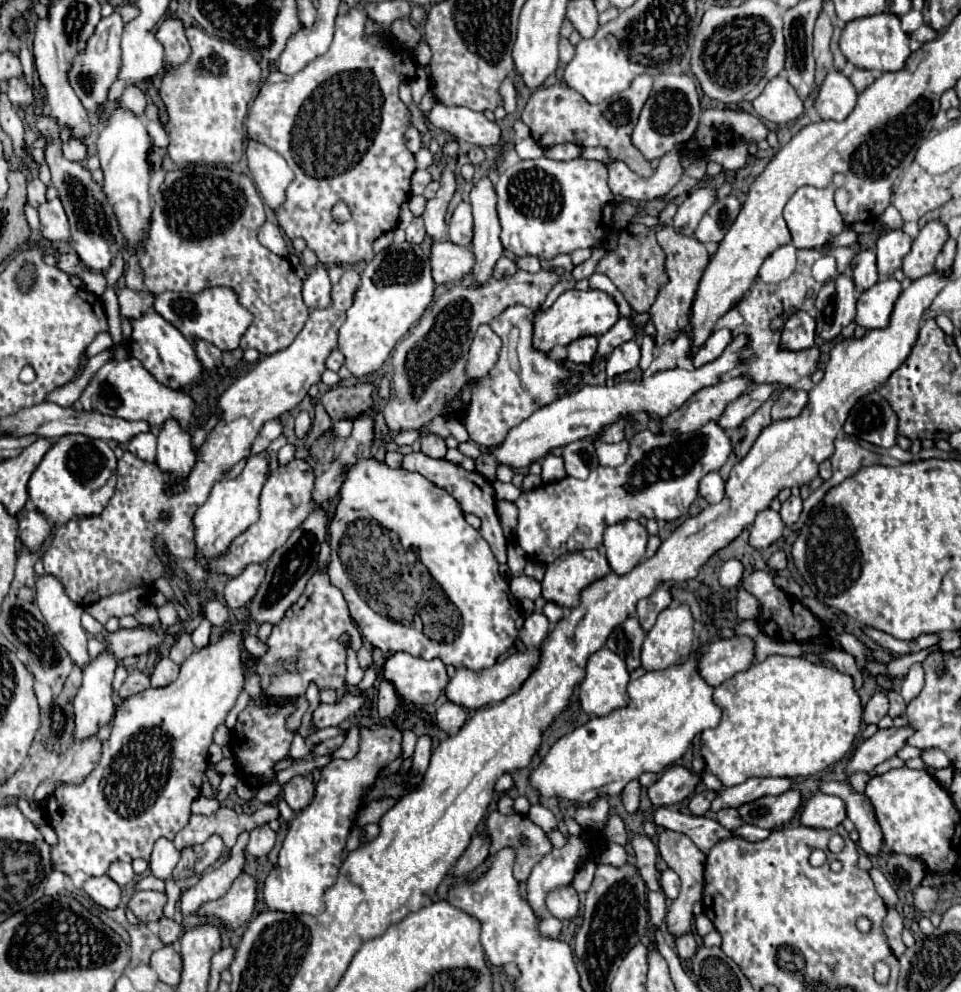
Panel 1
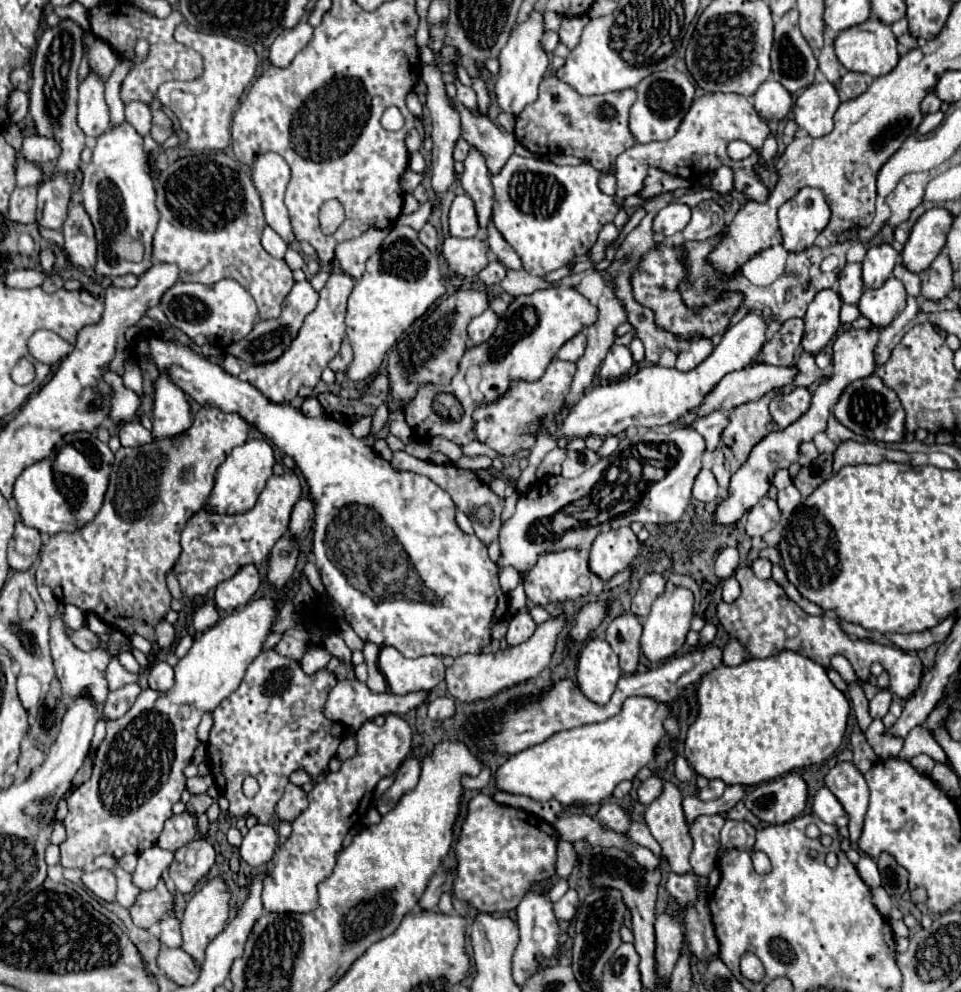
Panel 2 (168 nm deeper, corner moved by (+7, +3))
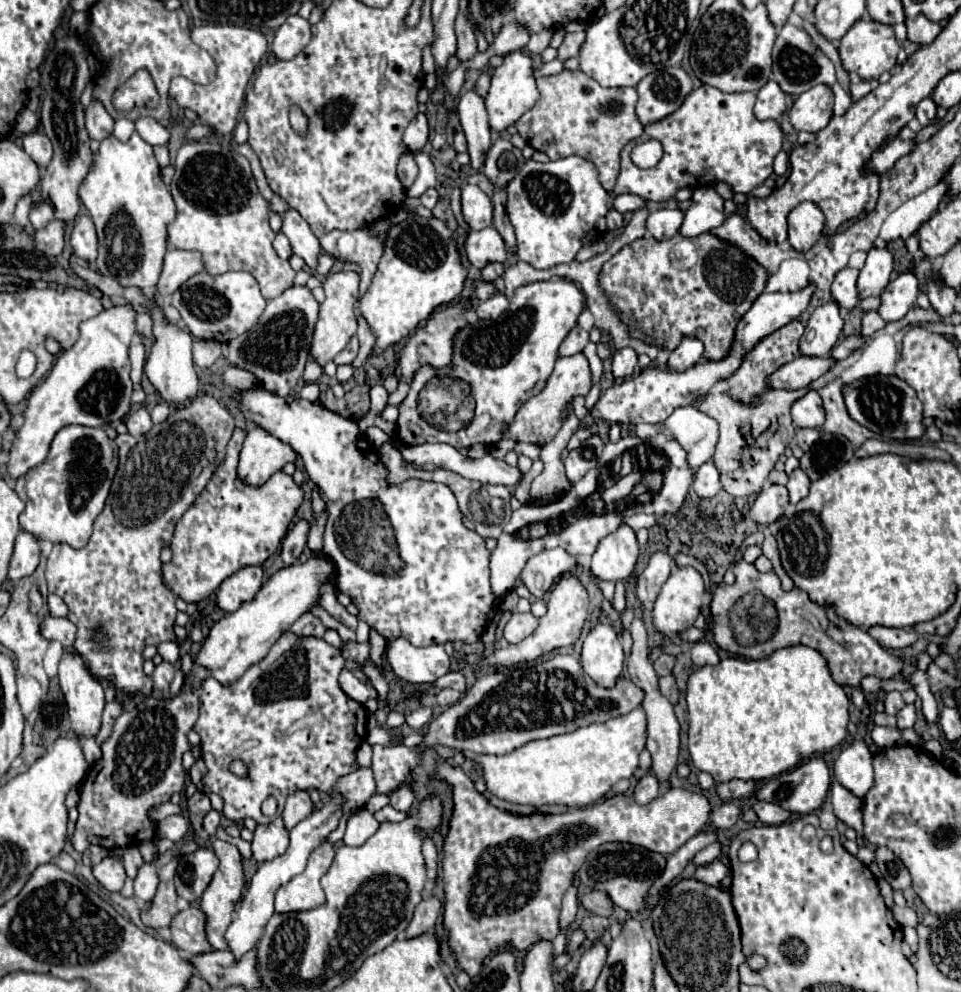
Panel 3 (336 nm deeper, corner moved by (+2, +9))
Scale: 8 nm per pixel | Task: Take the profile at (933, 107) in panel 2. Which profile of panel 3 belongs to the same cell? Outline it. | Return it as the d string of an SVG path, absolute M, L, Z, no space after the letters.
M924 98L918 106L916 106L916 118L922 126L928 126L934 118L936 118L936 104L932 98Z

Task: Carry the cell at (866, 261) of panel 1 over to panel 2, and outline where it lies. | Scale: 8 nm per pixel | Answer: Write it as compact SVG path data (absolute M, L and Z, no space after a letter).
M849 262L839 272L839 296L847 304L857 304L863 294L861 262Z

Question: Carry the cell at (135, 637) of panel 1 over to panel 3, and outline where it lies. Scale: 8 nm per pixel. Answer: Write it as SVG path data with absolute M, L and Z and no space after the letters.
M46 616L46 618L42 620L40 634L42 634L46 640L50 640L50 642L56 640L56 642L60 642L62 646L72 648L74 638L76 638L76 626L74 626L68 618Z

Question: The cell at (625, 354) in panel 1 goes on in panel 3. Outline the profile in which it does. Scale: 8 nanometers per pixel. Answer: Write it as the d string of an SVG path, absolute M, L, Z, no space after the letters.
M632 348L616 350L614 356L612 356L612 374L614 374L614 378L622 380L622 378L630 376L636 368L636 362L638 362L638 356Z

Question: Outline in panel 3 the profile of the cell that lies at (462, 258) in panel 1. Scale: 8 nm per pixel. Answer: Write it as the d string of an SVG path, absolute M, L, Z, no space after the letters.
M490 226L486 230L478 230L478 232L468 234L466 256L468 256L470 264L474 264L476 268L484 268L490 262L504 264L508 250L506 250L506 244L504 244L502 236L498 234L498 230L494 226Z

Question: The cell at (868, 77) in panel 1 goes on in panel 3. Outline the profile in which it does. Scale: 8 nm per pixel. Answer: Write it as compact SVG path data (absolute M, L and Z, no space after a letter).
M854 80L854 82L850 84L850 92L852 92L852 98L854 98L854 100L864 98L870 90L872 90L872 86L870 86L870 82L866 82L866 80Z

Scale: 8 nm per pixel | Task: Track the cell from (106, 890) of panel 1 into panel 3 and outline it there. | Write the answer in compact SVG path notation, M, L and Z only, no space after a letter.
M106 856L102 862L98 862L94 868L94 878L110 892L120 892L126 880L126 870L120 860Z

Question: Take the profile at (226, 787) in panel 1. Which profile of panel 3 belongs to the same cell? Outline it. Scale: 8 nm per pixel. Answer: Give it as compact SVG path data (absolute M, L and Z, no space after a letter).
M208 812L206 818L204 818L204 830L212 842L212 848L214 848L214 854L218 856L220 860L220 868L216 872L216 876L212 878L210 886L206 888L206 892L202 894L202 900L200 900L200 908L202 912L206 914L206 936L208 936L208 942L216 948L216 950L228 950L226 946L226 938L224 938L224 932L228 928L228 924L232 922L232 912L234 912L234 906L236 902L240 900L242 896L242 888L244 888L244 868L242 868L242 858L240 858L240 852L234 844L228 844L224 840L218 840L216 838L216 828L218 828L218 812Z

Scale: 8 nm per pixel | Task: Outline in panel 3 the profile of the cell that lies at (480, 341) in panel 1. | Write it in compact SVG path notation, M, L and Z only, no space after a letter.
M494 294L492 298L488 298L486 302L482 302L476 308L476 314L478 314L478 318L492 318L492 320L496 320L502 312L506 312L506 308L508 308L508 298L504 294Z

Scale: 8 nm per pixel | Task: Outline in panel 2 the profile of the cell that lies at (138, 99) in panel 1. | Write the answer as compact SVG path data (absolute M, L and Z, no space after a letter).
M129 102L125 106L125 118L141 136L145 136L151 128L151 112L145 102Z

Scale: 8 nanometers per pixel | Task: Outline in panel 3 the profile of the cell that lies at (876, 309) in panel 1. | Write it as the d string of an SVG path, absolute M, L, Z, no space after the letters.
M912 272L898 274L886 286L886 290L882 292L882 296L880 296L882 306L880 306L878 312L886 322L900 320L900 318L906 316L906 312L910 308L914 308L916 296L918 296L918 280L916 280L916 276Z

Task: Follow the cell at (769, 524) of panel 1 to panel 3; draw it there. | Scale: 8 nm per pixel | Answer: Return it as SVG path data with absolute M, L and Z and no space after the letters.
M772 484L772 486L764 488L758 494L758 498L756 498L756 502L754 502L752 510L750 510L750 516L758 524L772 524L784 514L786 506L788 506L788 490L786 490L786 486Z

